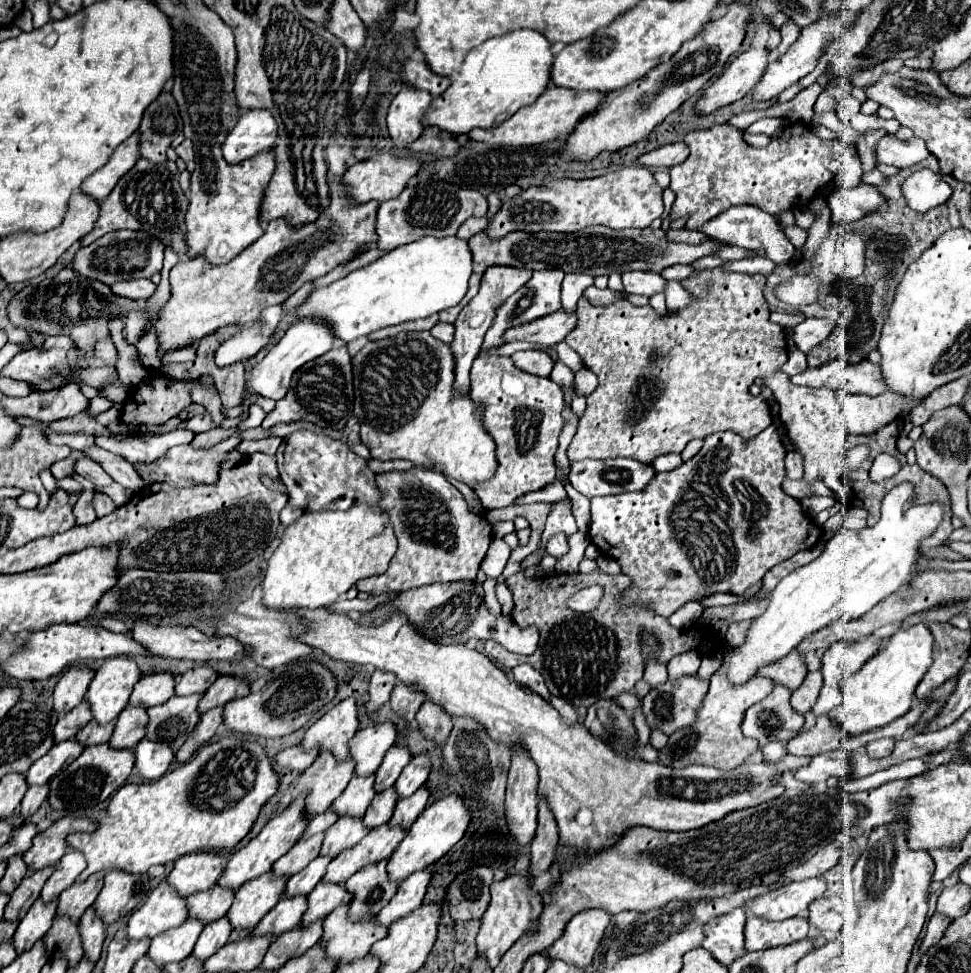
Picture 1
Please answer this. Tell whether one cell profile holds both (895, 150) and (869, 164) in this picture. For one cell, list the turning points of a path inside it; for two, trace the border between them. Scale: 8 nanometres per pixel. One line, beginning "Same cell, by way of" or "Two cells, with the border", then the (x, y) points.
Two cells, with the border (878, 164), (876, 158), (876, 144), (886, 134)

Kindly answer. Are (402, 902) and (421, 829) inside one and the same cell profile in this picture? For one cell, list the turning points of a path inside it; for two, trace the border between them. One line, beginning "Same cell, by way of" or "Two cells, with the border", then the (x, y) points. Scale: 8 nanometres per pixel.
Two cells, with the border (398, 884), (403, 883), (405, 879), (408, 879), (408, 876), (413, 875), (413, 873), (416, 873), (417, 871), (429, 869)

